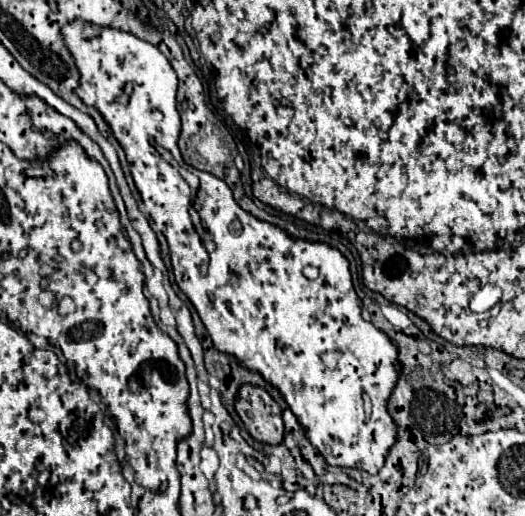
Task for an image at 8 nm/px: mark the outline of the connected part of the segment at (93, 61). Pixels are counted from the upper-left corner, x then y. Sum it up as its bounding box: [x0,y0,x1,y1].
[63,20,399,474]

